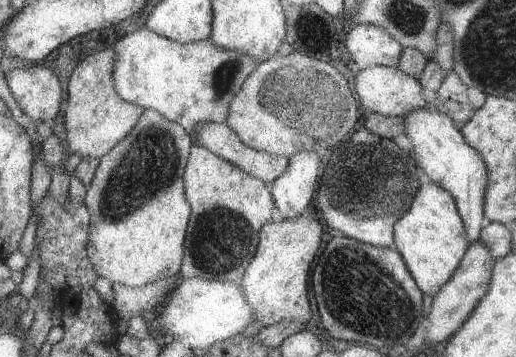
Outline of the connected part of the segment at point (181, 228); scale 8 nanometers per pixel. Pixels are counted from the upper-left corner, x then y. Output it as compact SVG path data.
M149 109L143 112L131 134L103 156L85 197L91 214L87 254L99 277L129 288L180 277L186 257L187 230L192 218L184 175L194 144L179 122Z

